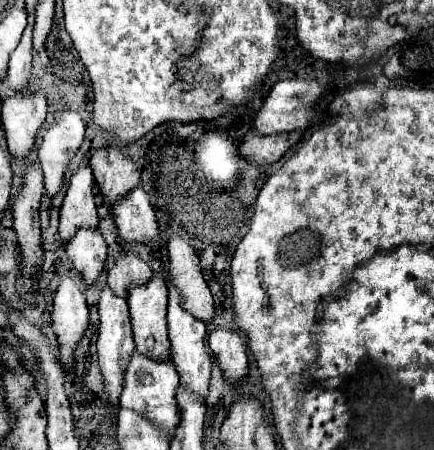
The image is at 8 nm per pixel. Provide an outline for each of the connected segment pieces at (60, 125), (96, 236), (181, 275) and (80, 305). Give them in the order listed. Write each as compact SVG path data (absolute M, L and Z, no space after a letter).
M60 111L54 125L38 139L38 157L44 171L44 187L52 197L64 181L64 171L84 141L86 121L76 111Z
M78 227L64 247L74 267L82 273L84 281L92 285L106 261L106 241L102 239L100 231L90 227Z
M178 235L168 237L170 273L172 283L182 293L182 305L200 321L212 321L214 301L210 289L200 273L200 261L196 251Z
M80 273L64 277L58 285L54 295L52 325L60 343L60 361L64 363L64 369L72 369L74 349L88 327L88 305Z

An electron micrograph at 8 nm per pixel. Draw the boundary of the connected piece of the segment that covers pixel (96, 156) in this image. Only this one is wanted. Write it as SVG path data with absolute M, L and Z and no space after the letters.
M114 145L98 147L90 157L90 167L108 207L110 201L118 197L118 193L134 189L134 185L138 185L140 181L140 171L136 163L120 147Z

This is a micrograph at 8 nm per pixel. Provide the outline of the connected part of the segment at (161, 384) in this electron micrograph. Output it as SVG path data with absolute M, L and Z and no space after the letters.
M138 351L132 353L126 371L124 371L124 387L120 393L120 407L134 409L138 413L146 413L150 421L158 421L158 425L166 425L170 433L174 433L174 425L178 425L178 405L174 403L174 389L178 387L178 373L172 361L164 359L150 359L140 355Z

